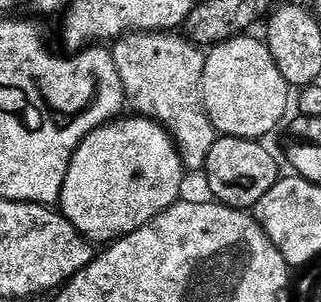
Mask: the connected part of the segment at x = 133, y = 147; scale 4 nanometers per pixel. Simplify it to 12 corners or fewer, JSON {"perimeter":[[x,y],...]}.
{"perimeter":[[130,116],[79,144],[58,211],[92,243],[180,200],[159,122]]}

